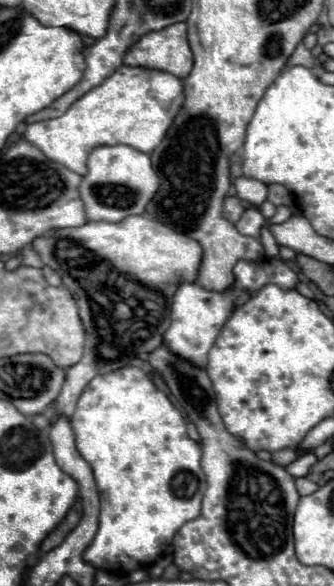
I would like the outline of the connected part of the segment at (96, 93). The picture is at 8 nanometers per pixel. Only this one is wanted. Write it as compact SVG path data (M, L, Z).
M121 65L101 85L79 97L65 115L41 123L27 125L25 139L39 147L51 161L59 161L67 169L85 175L87 157L97 145L131 145L137 151L151 153L163 141L171 121L183 105L183 81L171 73L145 67Z

